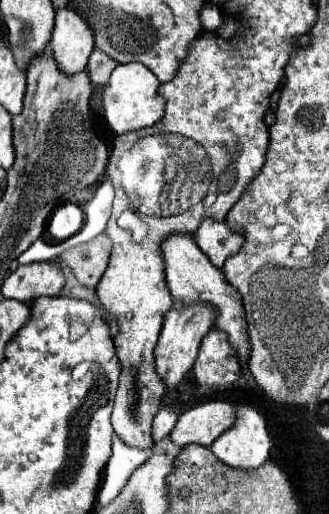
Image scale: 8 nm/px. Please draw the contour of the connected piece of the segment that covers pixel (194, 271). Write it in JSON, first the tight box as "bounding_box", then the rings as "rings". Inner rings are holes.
{"bounding_box":[160,233,248,369],"rings":[[[174,233],[168,239],[162,241],[160,245],[164,265],[166,265],[166,281],[172,297],[176,297],[182,303],[194,303],[194,301],[206,301],[214,303],[218,307],[218,319],[216,319],[216,329],[226,331],[232,347],[238,351],[242,367],[246,369],[246,355],[248,355],[248,343],[246,343],[246,323],[242,323],[242,301],[238,291],[230,287],[226,281],[224,273],[218,267],[210,267],[210,261],[206,255],[202,255],[200,247],[194,243],[192,235],[188,233]]]}

